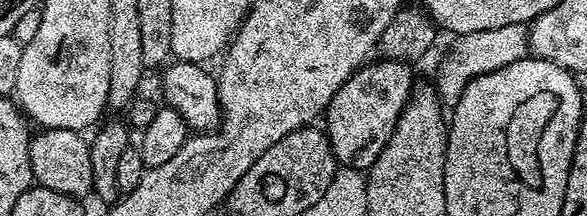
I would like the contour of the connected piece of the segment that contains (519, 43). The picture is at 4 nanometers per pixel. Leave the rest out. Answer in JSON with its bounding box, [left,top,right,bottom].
[433,24,528,108]

